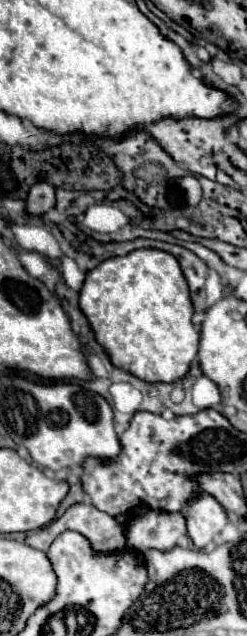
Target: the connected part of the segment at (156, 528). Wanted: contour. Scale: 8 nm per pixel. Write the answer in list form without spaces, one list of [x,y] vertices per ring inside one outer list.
[[[151,510],[147,512],[147,516],[139,516],[139,520],[131,520],[131,516],[121,514],[123,520],[127,520],[127,546],[135,548],[137,554],[143,554],[147,548],[173,548],[179,540],[179,536],[183,536],[185,530],[185,516],[181,512],[159,512],[159,510]]]

